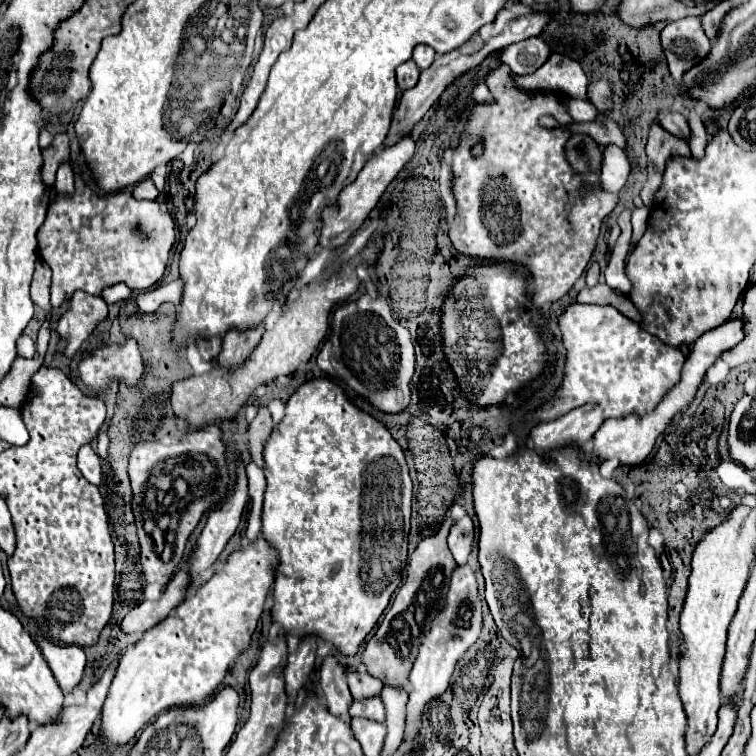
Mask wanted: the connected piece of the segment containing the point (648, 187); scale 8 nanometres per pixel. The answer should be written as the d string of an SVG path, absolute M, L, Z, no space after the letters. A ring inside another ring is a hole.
M658 123L650 125L650 133L646 143L646 155L648 159L647 179L642 187L640 197L644 205L652 207L654 195L660 188L660 181L664 175L664 167L670 155L688 155L688 141L670 135L664 131Z

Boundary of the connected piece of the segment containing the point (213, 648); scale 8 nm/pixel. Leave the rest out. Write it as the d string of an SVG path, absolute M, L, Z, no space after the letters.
M260 533L248 547L234 551L206 585L192 591L172 615L124 653L102 709L100 737L106 745L130 743L162 711L202 705L218 689L236 657L250 645L278 563L278 551Z

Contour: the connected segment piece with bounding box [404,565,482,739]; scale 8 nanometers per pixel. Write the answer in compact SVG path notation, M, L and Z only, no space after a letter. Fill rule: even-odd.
M456 565L446 595L446 607L432 619L430 631L420 643L420 653L410 671L410 701L404 739L412 739L420 729L420 715L432 699L438 699L450 683L458 659L476 643L482 631L482 599L478 597L478 581L470 565Z

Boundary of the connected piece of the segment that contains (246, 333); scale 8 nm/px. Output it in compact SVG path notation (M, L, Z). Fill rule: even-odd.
M264 323L258 327L250 327L250 329L236 329L232 327L226 335L224 335L224 343L222 343L222 351L218 355L218 361L222 367L236 367L240 363L244 363L244 359L250 355L252 347L256 347L256 343L260 343L260 337L264 333Z

